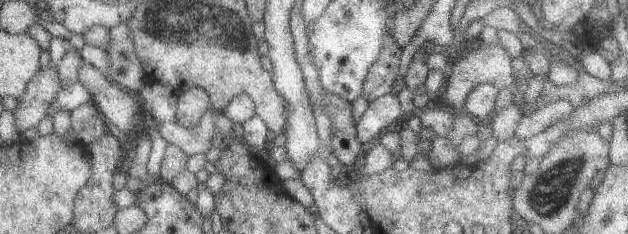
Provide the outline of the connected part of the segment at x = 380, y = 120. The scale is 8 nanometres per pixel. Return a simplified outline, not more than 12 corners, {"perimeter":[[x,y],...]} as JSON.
{"perimeter":[[390,92],[368,103],[355,121],[361,146],[404,115]]}

